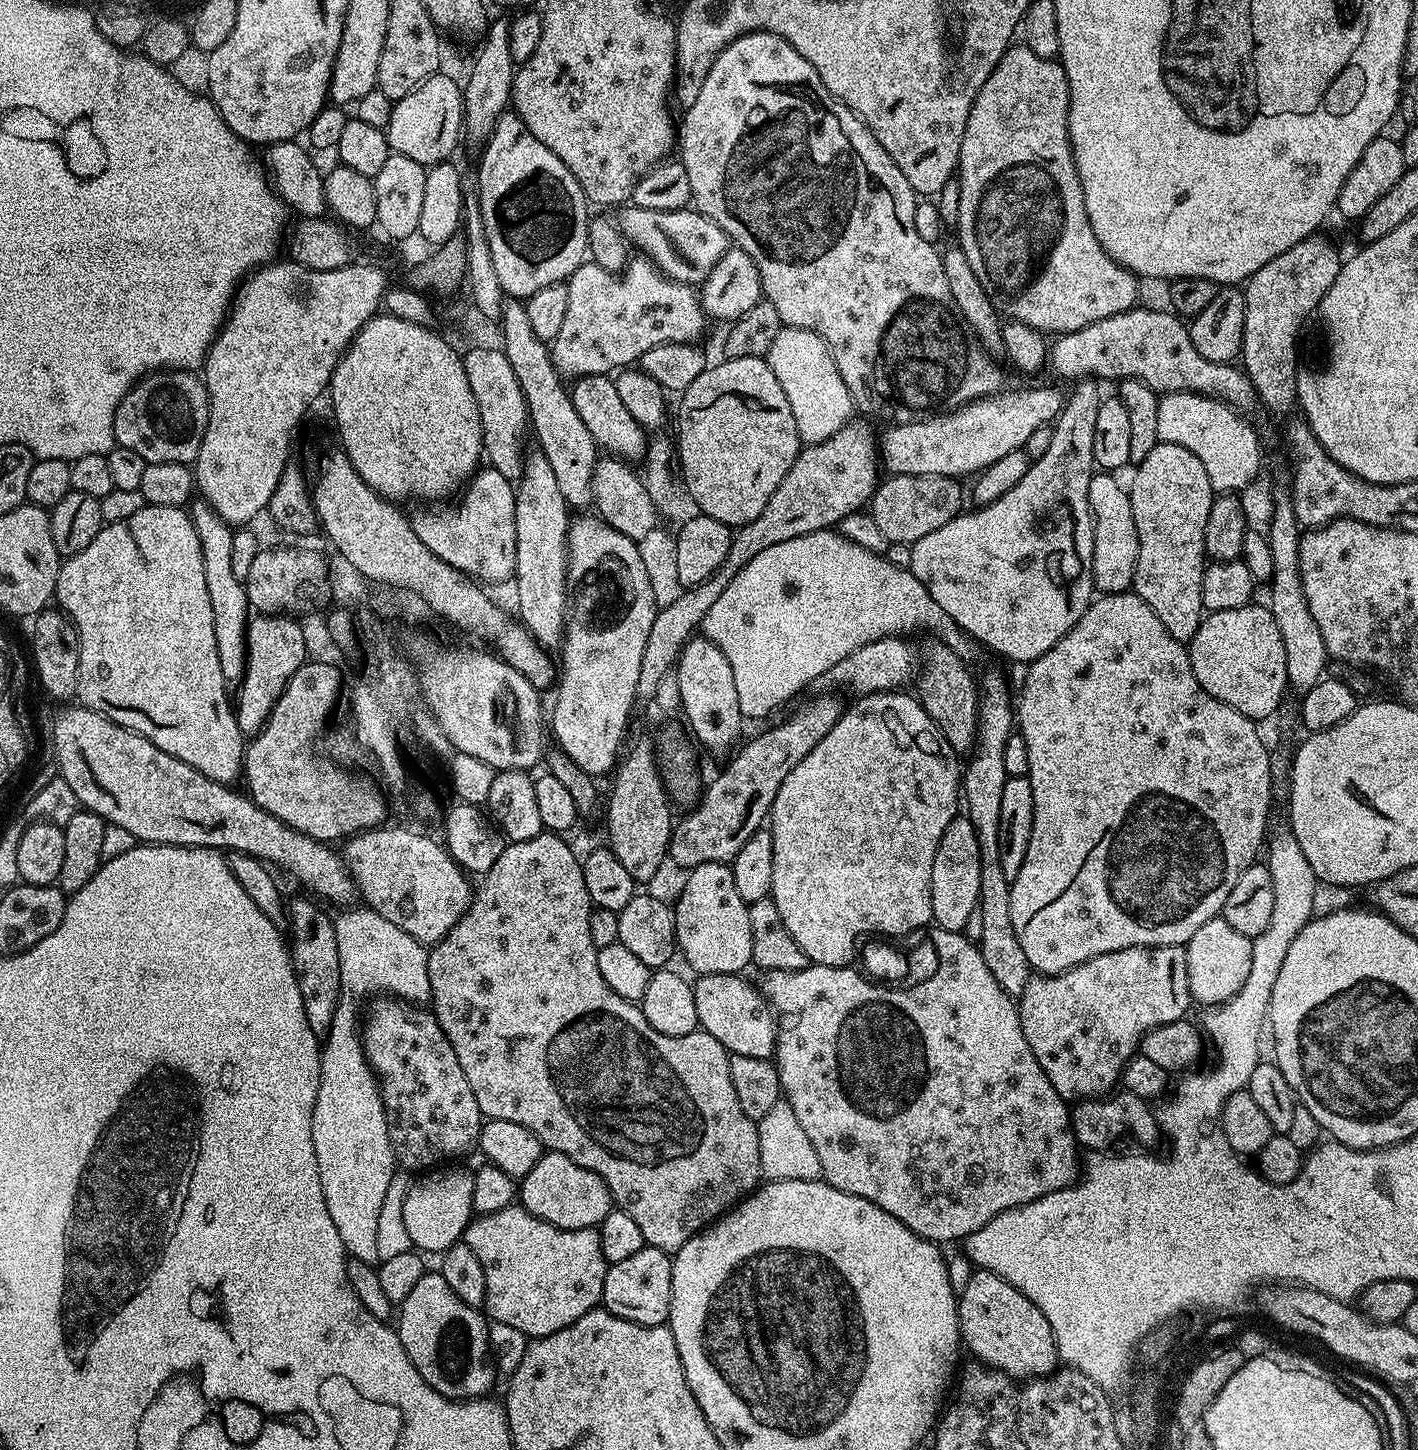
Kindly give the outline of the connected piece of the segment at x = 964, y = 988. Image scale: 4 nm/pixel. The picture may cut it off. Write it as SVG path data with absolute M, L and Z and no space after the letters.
M933 927L931 931L936 936L936 944L940 944L940 969L935 979L932 980L932 984L924 984L924 988L916 988L916 992L904 992L903 995L894 994L893 996L888 996L888 992L878 990L876 986L868 981L868 977L857 971L855 967L831 968L821 964L812 964L809 967L803 968L800 972L767 973L768 988L766 987L766 996L773 1009L778 1013L778 1035L776 1037L774 1063L780 1075L782 1096L794 1110L794 1114L798 1117L798 1122L802 1125L802 1130L806 1130L806 1136L810 1138L810 1142L814 1145L814 1150L818 1153L823 1179L846 1194L854 1194L858 1198L866 1198L870 1202L874 1202L874 1206L886 1210L886 1214L894 1214L894 1218L898 1218L898 1222L905 1224L911 1232L918 1234L924 1240L933 1242L957 1240L957 1242L960 1242L970 1234L974 1234L974 1230L982 1230L982 1226L986 1226L986 1222L990 1222L990 1218L994 1218L1014 1206L1022 1206L1026 1202L1034 1202L1046 1194L1057 1192L1068 1187L1070 1184L1076 1183L1078 1179L1078 1156L1076 1160L1078 1145L1076 1143L1076 1136L1072 1133L1069 1105L1060 1097L1058 1090L1054 1090L1054 1086L1050 1086L1050 1078L1046 1078L1042 1066L1038 1066L1038 1058L1034 1058L1034 1050L1030 1050L1030 1042L1026 1042L1026 1034L1022 1034L1019 1007L1013 1000L1013 997L1008 996L1002 990L1002 986L998 986L998 982L994 982L994 974L990 974L990 966L986 966L979 947L973 941L968 940L963 932L951 932L950 930L942 930L938 927Z

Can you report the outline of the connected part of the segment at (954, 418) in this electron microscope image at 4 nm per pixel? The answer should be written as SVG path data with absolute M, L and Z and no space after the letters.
M1026 388L1022 392L997 394L991 398L971 400L955 412L936 414L931 418L919 418L912 423L893 423L892 428L878 440L878 456L893 476L951 476L961 478L970 472L981 473L1002 454L1010 454L1016 448L1024 448L1030 434L1043 424L1055 421L1064 409L1065 393L1056 388Z

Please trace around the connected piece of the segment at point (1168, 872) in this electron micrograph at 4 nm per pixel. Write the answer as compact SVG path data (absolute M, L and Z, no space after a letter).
M1132 590L1097 595L1088 605L1086 614L1082 614L1080 621L1053 648L1046 650L1046 654L1031 661L1027 668L1028 673L1024 676L1024 685L1020 688L1020 700L1018 696L1014 712L1018 717L1018 734L1026 742L1026 755L1030 758L1027 777L1030 782L1030 790L1034 790L1034 826L1030 830L1030 846L1026 846L1026 862L1022 862L1022 870L1018 870L1018 874L1010 882L1012 885L1010 922L1014 922L1014 934L1018 934L1018 946L1022 946L1022 950L1026 954L1026 962L1032 968L1033 973L1042 976L1057 976L1070 971L1076 964L1082 964L1095 956L1127 948L1161 948L1171 944L1187 945L1188 940L1194 938L1195 932L1201 926L1206 926L1206 922L1217 919L1223 913L1226 898L1230 898L1230 890L1234 890L1234 882L1238 882L1238 874L1242 874L1242 870L1246 870L1254 863L1259 857L1256 856L1259 852L1261 855L1262 845L1265 843L1266 833L1269 831L1268 811L1272 808L1271 758L1273 757L1270 755L1270 751L1262 746L1261 739L1258 738L1255 729L1257 721L1242 715L1241 712L1230 706L1226 706L1226 702L1218 702L1218 698L1214 698L1210 694L1206 694L1206 690L1202 690L1198 678L1194 678L1194 670L1190 666L1187 647L1181 641L1174 639L1170 630L1166 630L1166 626L1162 626L1162 618L1158 618L1158 614L1154 614L1154 610L1150 610L1150 606L1146 606L1146 602L1142 602L1142 598Z

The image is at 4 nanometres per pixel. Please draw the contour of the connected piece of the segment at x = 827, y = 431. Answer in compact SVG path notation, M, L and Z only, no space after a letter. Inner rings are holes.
M781 327L766 357L774 378L790 402L798 434L805 445L818 444L842 430L854 412L853 400L838 366L818 334L805 328ZM852 413L852 414L851 414Z

